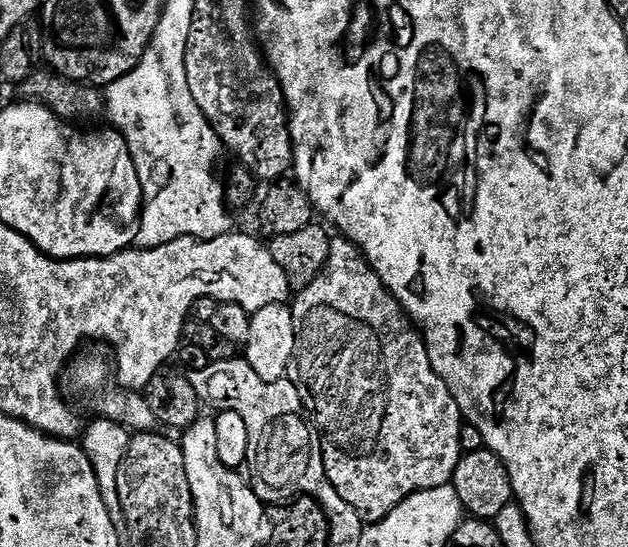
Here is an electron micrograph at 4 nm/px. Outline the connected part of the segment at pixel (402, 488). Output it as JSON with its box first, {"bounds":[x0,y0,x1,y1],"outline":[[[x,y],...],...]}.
{"bounds":[292,236,464,523],"outline":[[[338,236],[331,241],[328,261],[323,265],[322,271],[313,278],[307,286],[297,291],[292,302],[294,320],[300,327],[298,334],[298,348],[296,351],[296,370],[298,366],[297,381],[304,390],[310,393],[310,402],[314,405],[313,425],[326,430],[330,437],[330,446],[334,449],[334,462],[342,469],[342,484],[337,487],[340,496],[344,498],[356,510],[359,516],[367,523],[379,522],[386,518],[402,503],[405,498],[412,496],[417,490],[428,488],[440,488],[451,485],[457,464],[464,455],[462,448],[462,426],[464,419],[448,384],[434,371],[430,363],[430,357],[426,351],[426,339],[422,337],[419,327],[415,325],[409,314],[403,310],[394,295],[386,289],[386,286],[378,278],[378,273],[370,267],[370,263],[362,257],[361,250],[345,236]]]}

